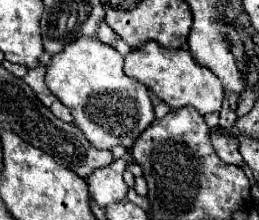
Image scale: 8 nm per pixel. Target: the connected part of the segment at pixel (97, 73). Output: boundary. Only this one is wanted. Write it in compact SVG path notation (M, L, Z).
M78 38L60 54L52 56L46 70L46 86L70 108L76 128L84 132L94 148L132 148L138 136L154 122L154 104L148 96L148 88L128 78L124 74L124 58L112 46L96 38Z

